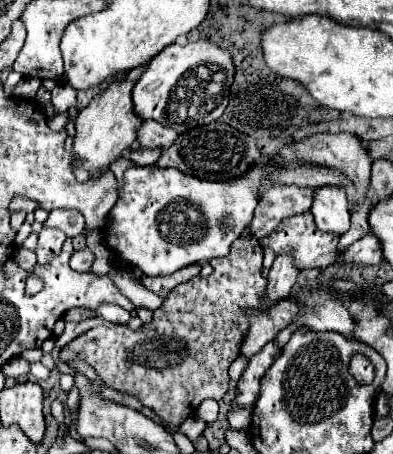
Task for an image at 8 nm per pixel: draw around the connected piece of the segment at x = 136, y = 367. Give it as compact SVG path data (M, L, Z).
M252 236L238 238L230 254L222 260L211 260L210 264L214 272L208 278L196 276L180 286L176 286L164 304L154 312L154 318L150 324L144 324L138 330L132 330L128 326L114 326L114 324L102 324L86 334L72 340L68 346L62 348L60 358L64 362L72 360L74 356L80 360L86 360L94 370L102 376L104 384L118 390L136 396L144 406L148 406L162 422L162 426L176 434L180 424L198 408L198 404L206 398L220 400L228 390L228 366L232 360L240 356L242 340L248 334L248 314L246 310L258 310L262 312L268 306L266 300L266 288L268 280L262 276L262 246Z

